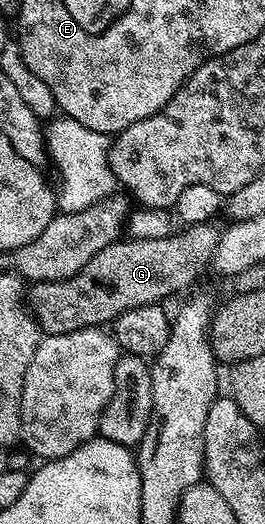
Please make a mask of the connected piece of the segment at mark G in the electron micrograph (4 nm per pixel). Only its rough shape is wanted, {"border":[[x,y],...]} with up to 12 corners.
{"border":[[216,220],[100,248],[32,286],[43,335],[165,303],[212,263]]}

